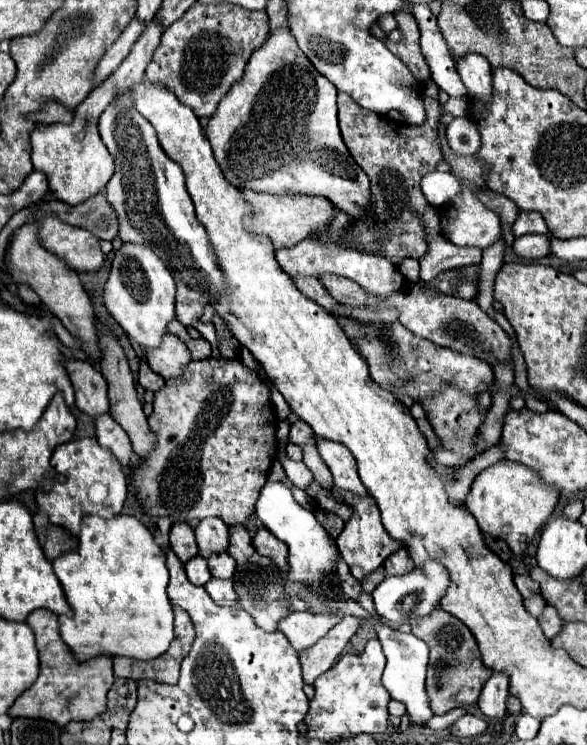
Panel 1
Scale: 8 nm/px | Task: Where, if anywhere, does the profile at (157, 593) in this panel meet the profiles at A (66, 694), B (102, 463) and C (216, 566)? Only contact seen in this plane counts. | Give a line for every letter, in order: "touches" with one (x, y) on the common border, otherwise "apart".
A: touches (71, 649)
B: touches (84, 517)
C: apart

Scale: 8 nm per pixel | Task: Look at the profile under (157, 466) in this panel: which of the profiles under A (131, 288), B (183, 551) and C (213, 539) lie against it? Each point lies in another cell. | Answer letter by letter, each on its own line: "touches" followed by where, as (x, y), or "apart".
A: apart
B: touches (184, 522)
C: touches (215, 517)

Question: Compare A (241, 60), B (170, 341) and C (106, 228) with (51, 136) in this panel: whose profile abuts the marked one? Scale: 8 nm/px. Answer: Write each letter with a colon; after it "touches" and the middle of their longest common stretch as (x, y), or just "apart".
A: touches (153, 52)
B: apart
C: touches (81, 202)

